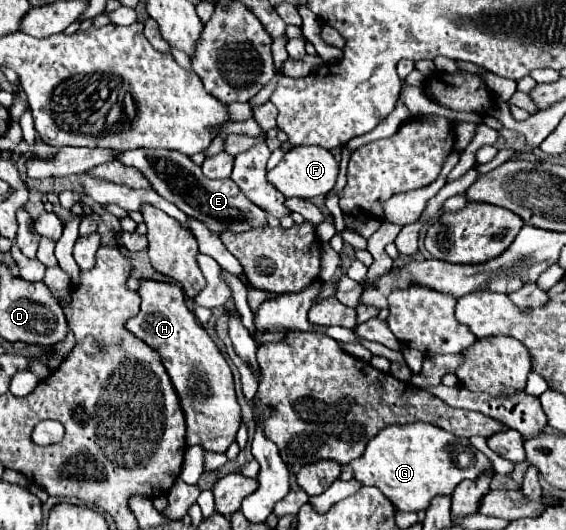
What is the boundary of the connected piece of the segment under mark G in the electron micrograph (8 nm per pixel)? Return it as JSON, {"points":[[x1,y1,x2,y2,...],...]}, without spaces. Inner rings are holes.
{"points":[[430,423,390,425,368,441,360,459,350,463,354,477,362,485,378,487,398,511,426,511,428,503,436,495,452,495,458,483,464,479,476,479,480,475,494,477,492,461,470,445,468,439,456,437]]}

